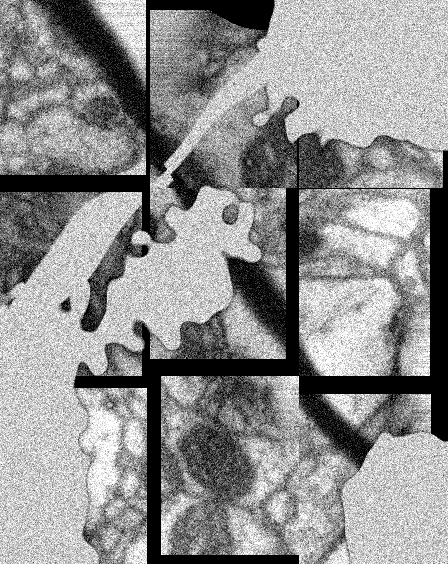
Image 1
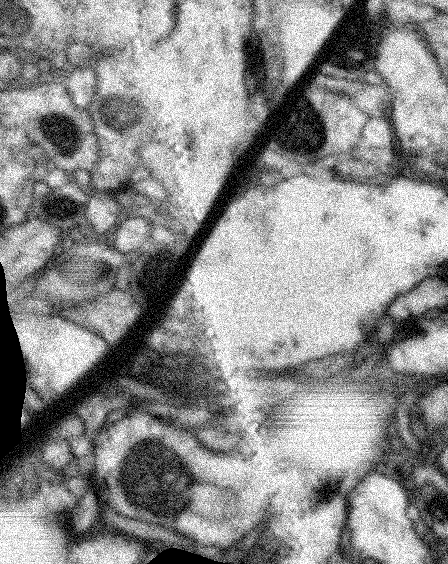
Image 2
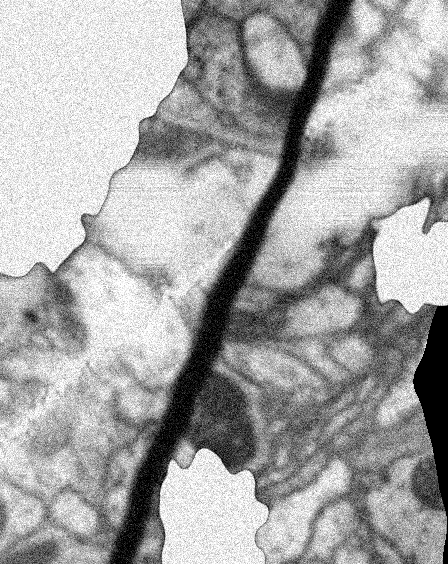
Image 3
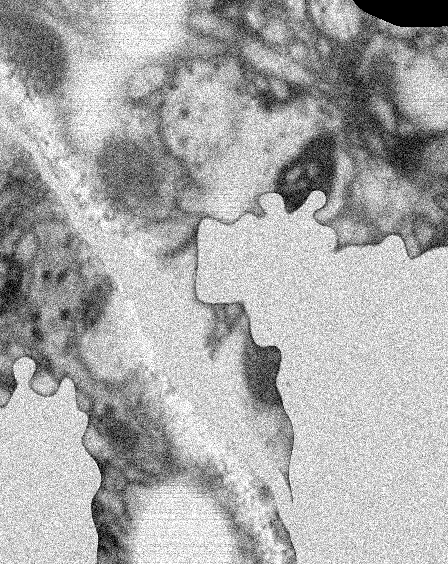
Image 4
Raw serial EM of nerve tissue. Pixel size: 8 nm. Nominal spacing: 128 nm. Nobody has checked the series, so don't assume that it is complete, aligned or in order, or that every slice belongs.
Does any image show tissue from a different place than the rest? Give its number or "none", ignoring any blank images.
none

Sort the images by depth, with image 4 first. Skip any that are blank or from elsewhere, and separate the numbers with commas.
4, 3, 1, 2

